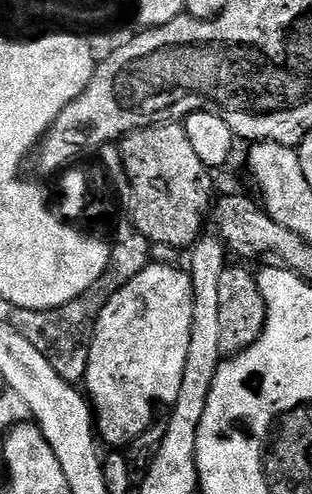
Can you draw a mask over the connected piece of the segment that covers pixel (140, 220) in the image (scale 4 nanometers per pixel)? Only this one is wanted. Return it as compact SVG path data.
M162 122L159 126L134 130L121 139L120 147L133 194L133 229L140 231L151 244L172 246L179 252L193 247L194 243L203 237L202 225L211 217L216 193L214 194L214 182L210 179L211 167L203 164L200 156L196 156L196 151L188 140L185 125Z

